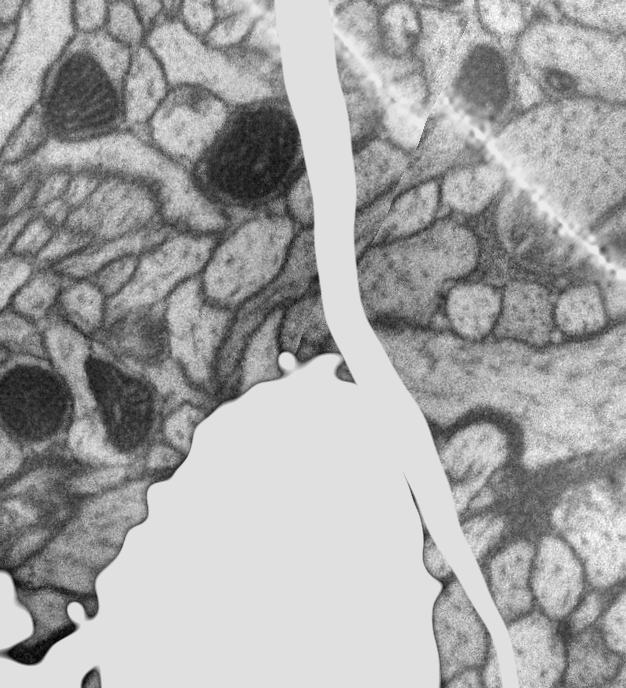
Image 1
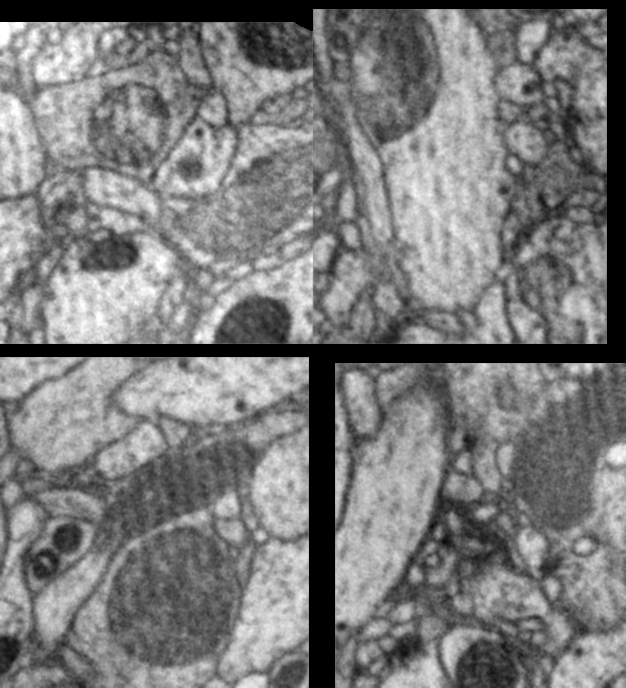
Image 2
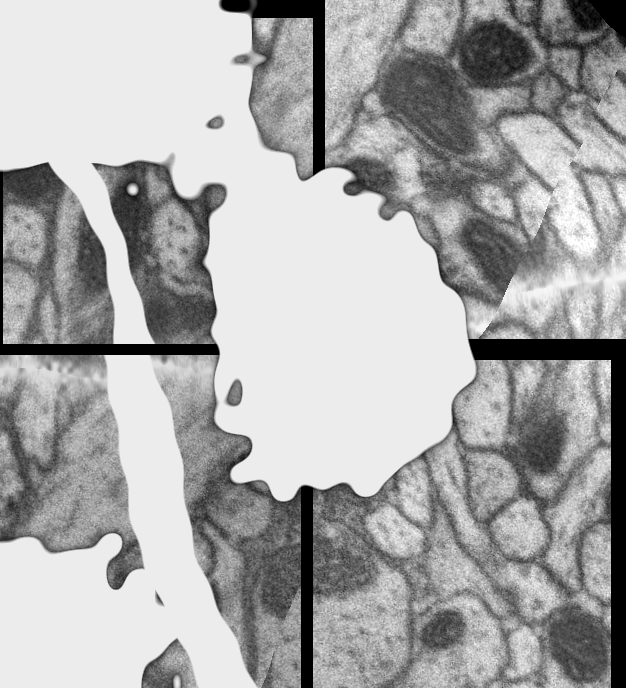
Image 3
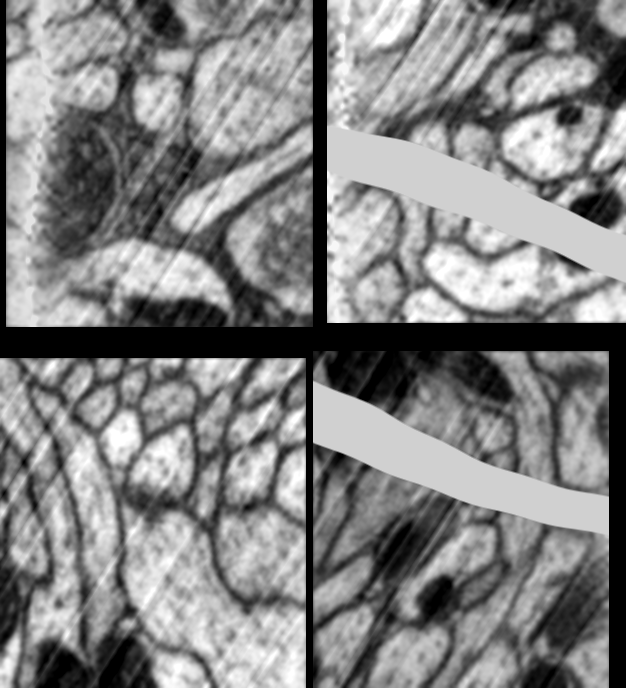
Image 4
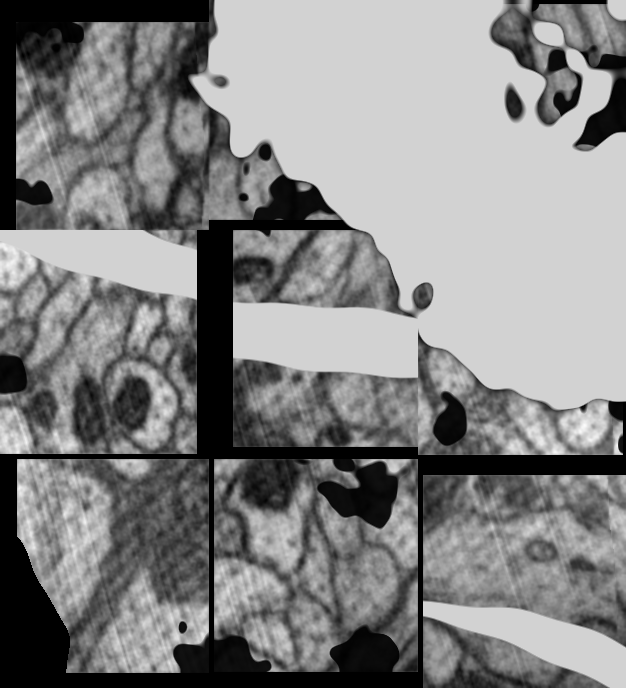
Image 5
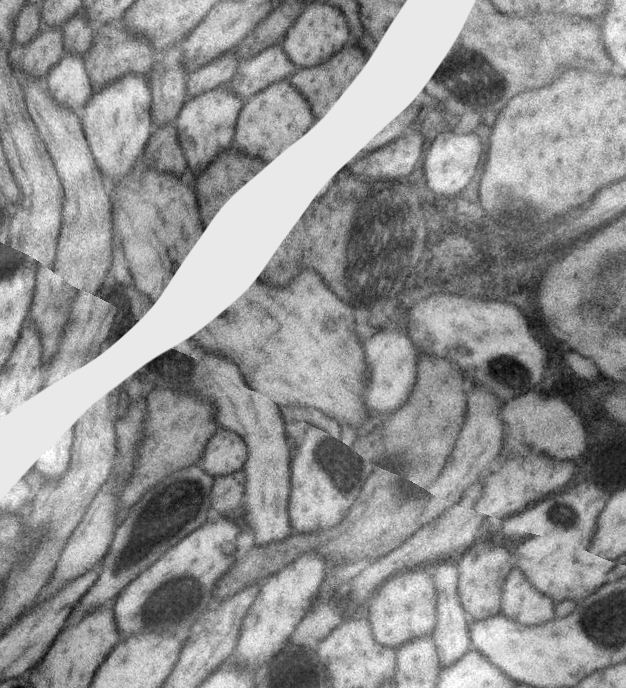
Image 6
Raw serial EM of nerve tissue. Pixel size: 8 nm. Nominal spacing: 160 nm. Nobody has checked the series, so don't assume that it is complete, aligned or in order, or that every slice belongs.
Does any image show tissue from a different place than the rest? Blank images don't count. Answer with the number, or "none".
2

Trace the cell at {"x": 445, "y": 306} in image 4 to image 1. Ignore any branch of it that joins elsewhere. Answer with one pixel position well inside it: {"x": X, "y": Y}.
{"x": 533, "y": 664}

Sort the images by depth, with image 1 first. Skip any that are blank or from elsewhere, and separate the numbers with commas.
1, 3, 5, 6, 4

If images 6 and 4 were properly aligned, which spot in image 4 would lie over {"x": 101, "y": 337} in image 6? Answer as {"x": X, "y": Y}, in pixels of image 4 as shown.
{"x": 96, "y": 681}

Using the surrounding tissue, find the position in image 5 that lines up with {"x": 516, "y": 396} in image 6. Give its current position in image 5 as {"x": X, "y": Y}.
{"x": 333, "y": 410}

